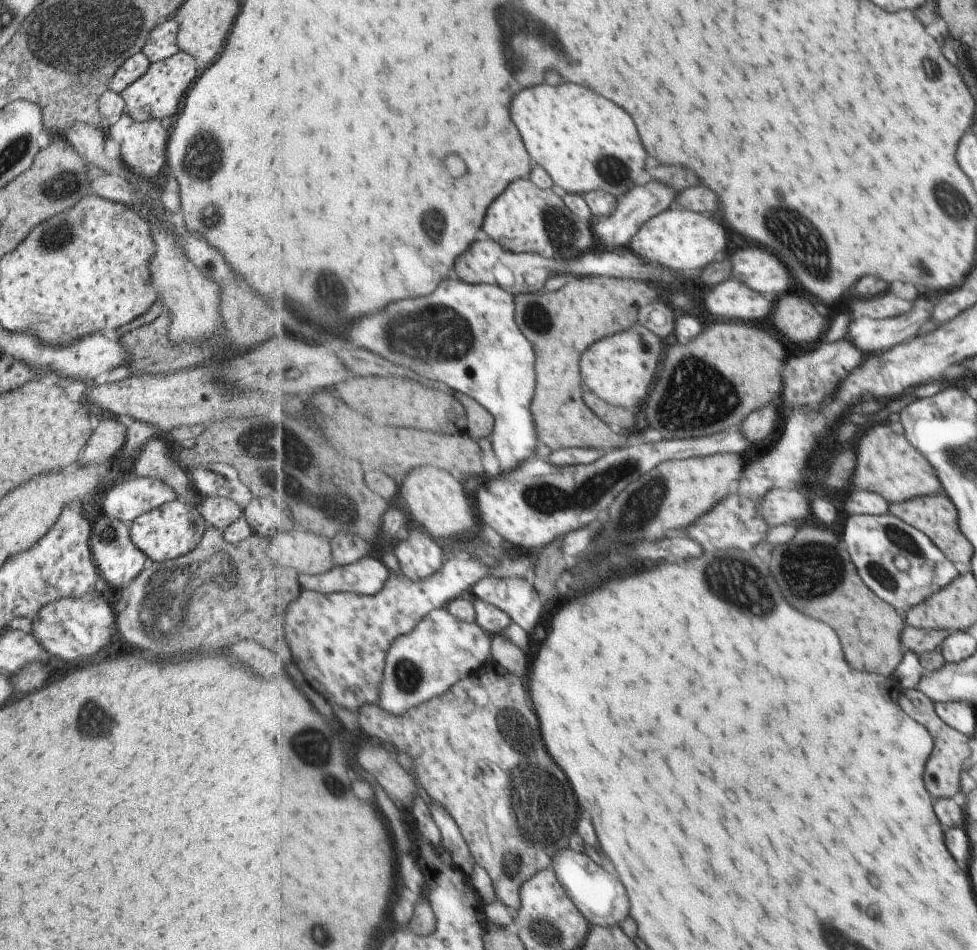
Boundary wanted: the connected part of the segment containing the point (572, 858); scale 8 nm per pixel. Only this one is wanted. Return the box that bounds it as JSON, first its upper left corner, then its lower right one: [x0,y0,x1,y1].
[552,850,629,927]

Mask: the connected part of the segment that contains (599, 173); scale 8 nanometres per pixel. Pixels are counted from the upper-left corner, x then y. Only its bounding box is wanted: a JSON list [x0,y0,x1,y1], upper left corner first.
[511,82,647,200]

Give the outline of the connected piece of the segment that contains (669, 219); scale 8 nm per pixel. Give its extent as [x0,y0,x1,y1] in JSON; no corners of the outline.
[629,206,727,279]

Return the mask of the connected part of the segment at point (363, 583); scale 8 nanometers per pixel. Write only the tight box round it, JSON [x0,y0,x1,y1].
[301,557,391,595]

